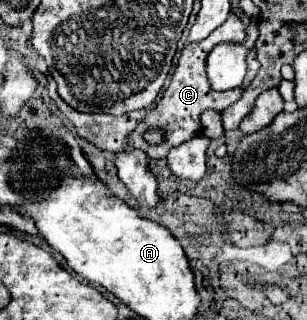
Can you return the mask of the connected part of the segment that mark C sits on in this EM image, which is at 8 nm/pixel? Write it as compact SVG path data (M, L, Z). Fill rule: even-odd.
M230 16L222 26L218 26L208 38L200 40L200 42L194 42L194 44L186 44L184 50L182 50L182 56L180 56L180 62L176 66L176 72L172 74L170 78L170 84L168 88L164 90L162 94L162 100L156 104L156 108L152 112L146 114L146 118L142 122L138 122L136 130L128 136L128 144L134 146L134 148L140 148L144 150L150 158L166 158L170 148L174 146L180 146L182 142L198 136L198 130L202 130L202 124L200 124L200 116L202 112L206 110L214 110L214 112L224 112L228 106L232 106L240 96L242 96L242 88L236 88L236 90L230 90L230 92L216 92L212 90L210 86L210 80L206 76L206 58L210 54L210 50L222 42L232 42L232 44L240 44L246 40L246 26L244 22L238 18L238 16ZM150 126L162 126L164 132L166 132L166 142L160 144L160 146L150 146L144 138L142 138L142 132L148 130Z

